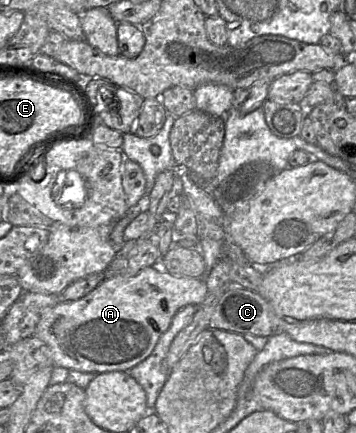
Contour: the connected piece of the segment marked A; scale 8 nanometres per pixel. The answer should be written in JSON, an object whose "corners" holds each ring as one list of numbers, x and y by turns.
{"corners":[[158,265,146,267,135,275,119,271,109,274,86,296,74,301,61,299,54,307,45,311,34,336,47,345,55,366,95,374,128,372,152,353,161,335,169,328,174,315,186,305,201,304,206,294,204,278,176,277,158,268]]}

